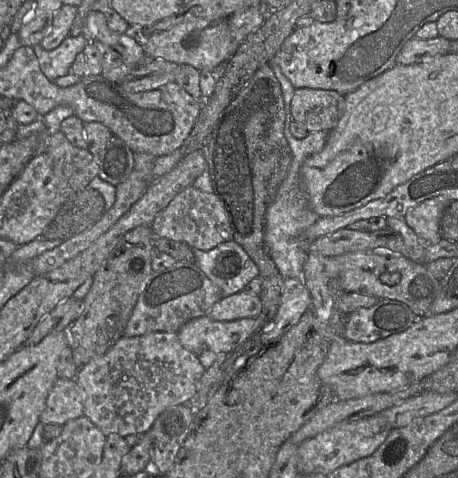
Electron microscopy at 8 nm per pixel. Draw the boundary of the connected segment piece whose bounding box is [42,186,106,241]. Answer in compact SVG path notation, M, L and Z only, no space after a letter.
M87 186L65 201L42 237L48 240L67 240L92 227L105 211L102 195Z

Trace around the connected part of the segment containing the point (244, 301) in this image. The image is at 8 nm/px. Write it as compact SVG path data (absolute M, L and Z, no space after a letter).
M245 290L222 297L211 308L208 317L216 321L235 321L243 318L258 318L263 309L260 295Z

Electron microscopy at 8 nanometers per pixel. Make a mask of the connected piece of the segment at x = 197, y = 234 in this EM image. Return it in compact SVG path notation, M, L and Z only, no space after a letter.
M193 185L179 193L162 210L151 225L155 236L183 242L192 249L209 251L216 246L233 240L233 232L223 203L215 193L206 193Z

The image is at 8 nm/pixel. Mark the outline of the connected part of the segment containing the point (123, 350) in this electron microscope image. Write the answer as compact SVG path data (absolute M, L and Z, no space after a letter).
M150 332L136 337L123 336L104 355L81 367L76 375L84 393L84 416L105 436L113 433L123 437L145 434L152 428L156 418L170 406L190 404L198 408L198 386L205 370L198 355L181 345L178 333Z

